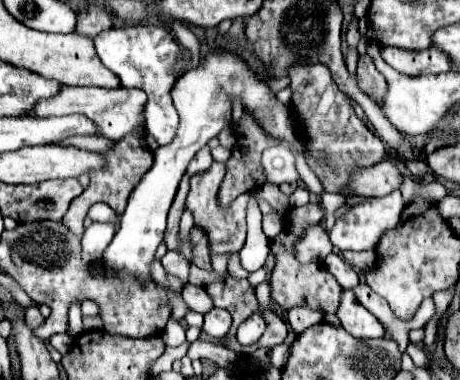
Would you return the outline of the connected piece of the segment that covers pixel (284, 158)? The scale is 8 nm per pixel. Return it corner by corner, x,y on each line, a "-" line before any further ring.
286,143
266,149
262,153
262,167
264,167
268,183
282,185
282,183
298,181
298,171
294,167
294,155
290,153

